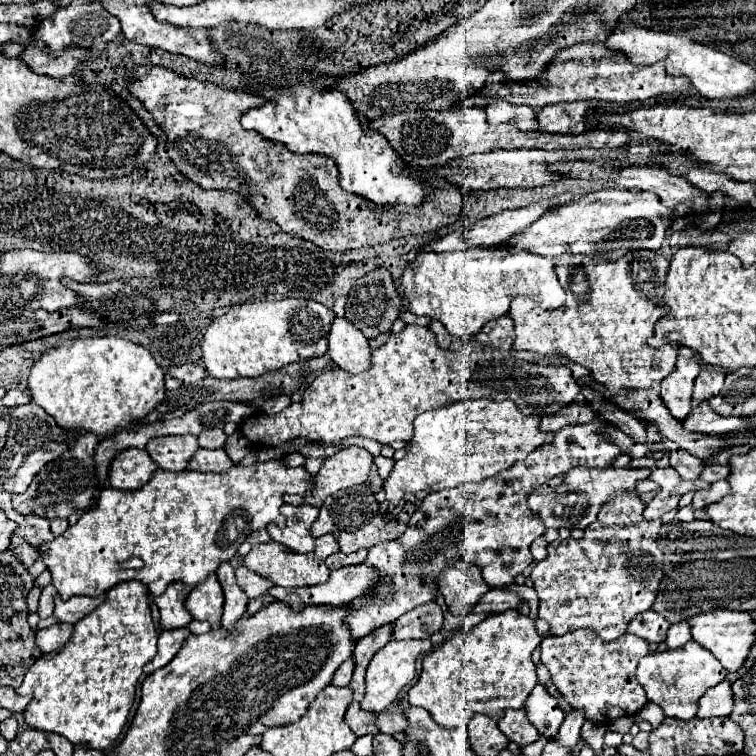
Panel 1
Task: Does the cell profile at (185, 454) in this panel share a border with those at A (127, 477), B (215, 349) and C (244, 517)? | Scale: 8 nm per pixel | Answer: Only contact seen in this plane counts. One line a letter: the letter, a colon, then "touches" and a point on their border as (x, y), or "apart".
A: touches (151, 458)
B: apart
C: touches (171, 470)

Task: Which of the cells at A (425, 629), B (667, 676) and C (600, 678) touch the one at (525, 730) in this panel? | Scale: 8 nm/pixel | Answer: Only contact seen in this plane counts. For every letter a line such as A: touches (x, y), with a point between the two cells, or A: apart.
A: apart
B: apart
C: apart

